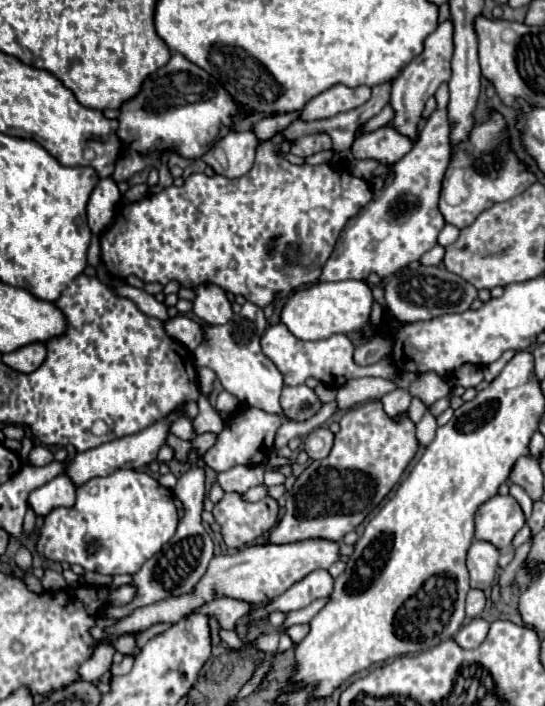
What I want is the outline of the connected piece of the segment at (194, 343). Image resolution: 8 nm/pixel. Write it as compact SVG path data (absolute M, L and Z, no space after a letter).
M187 316L167 318L163 322L163 328L171 338L175 338L181 344L185 344L189 350L195 350L199 346L199 342L203 340L203 330L201 330L199 322L187 318Z

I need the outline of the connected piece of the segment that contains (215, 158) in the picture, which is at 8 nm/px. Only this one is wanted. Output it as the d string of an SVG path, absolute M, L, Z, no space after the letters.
M253 130L229 132L219 142L215 142L215 146L211 146L211 150L207 150L201 160L207 162L217 174L239 178L251 170L259 144L261 140L255 138Z

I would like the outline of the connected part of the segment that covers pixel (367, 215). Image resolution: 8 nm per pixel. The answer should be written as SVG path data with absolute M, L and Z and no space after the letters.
M441 84L435 94L437 108L425 122L417 144L401 160L397 160L381 190L375 190L373 200L363 206L341 230L331 258L321 268L321 282L333 280L367 280L371 272L387 278L413 260L419 260L437 244L437 234L445 226L445 218L437 208L441 180L451 160L451 122L447 118L449 88Z

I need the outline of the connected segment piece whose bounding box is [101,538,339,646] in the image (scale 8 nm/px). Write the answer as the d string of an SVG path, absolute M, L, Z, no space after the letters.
M311 538L307 542L289 542L289 544L257 542L257 544L245 546L243 550L237 550L231 556L213 556L207 566L207 574L203 574L203 578L195 584L195 590L191 590L191 594L181 594L179 598L163 598L163 602L153 602L151 606L135 608L131 614L123 616L121 620L105 628L105 638L101 640L101 644L115 646L115 642L125 634L135 636L159 622L173 624L217 596L229 596L229 598L255 602L255 604L269 598L277 598L285 590L289 590L295 582L311 574L313 570L329 568L337 560L339 560L339 544L325 538Z

